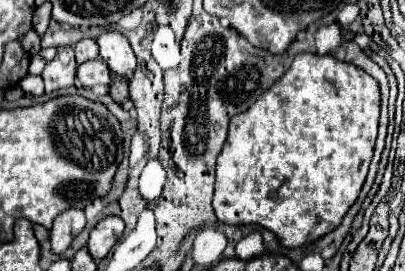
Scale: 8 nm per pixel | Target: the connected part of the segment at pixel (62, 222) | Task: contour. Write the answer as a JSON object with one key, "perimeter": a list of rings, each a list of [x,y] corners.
{"perimeter":[[[67,209],[63,211],[63,215],[59,215],[53,221],[53,227],[49,231],[51,235],[51,249],[55,255],[61,255],[71,241],[75,239],[75,235],[79,235],[79,231],[83,231],[85,227],[85,213],[83,209]]]}

